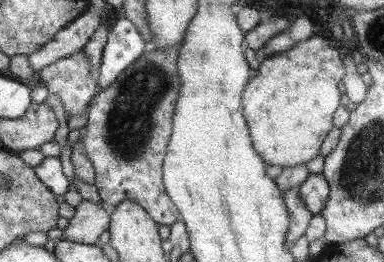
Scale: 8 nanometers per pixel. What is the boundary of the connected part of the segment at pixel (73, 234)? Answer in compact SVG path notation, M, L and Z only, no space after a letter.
M83 202L64 232L61 240L98 245L100 237L110 228L110 209L103 205Z

